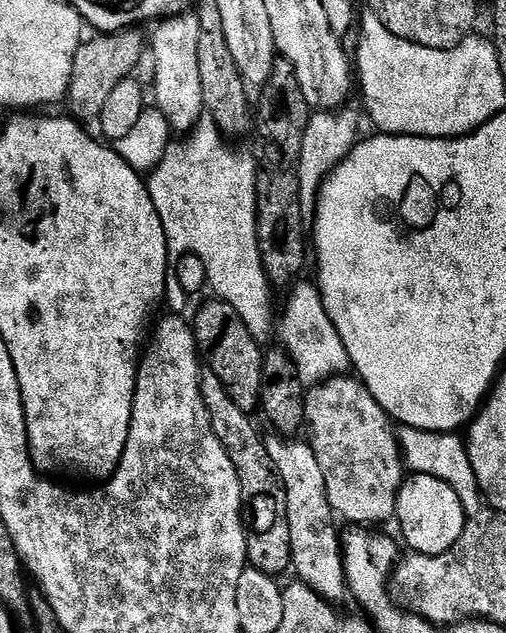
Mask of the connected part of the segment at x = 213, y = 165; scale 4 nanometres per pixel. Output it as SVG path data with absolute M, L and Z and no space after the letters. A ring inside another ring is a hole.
M203 117L196 124L193 131L190 132L182 141L169 146L164 153L163 160L156 165L155 169L150 172L149 178L146 180L149 193L153 197L153 205L157 209L157 213L161 217L161 225L167 234L167 249L168 252L174 253L176 256L182 257L185 255L195 255L205 265L205 273L207 274L207 281L210 290L215 290L220 300L229 305L233 305L233 309L237 309L237 313L241 313L241 321L245 321L245 325L251 330L255 336L264 337L271 331L271 290L273 284L267 277L267 271L263 267L263 254L259 248L259 214L257 213L257 173L259 172L257 166L257 159L250 150L247 151L234 151L230 147L228 140L220 134L219 127L210 117ZM243 235L243 255L226 255L223 252L223 242L235 243Z

